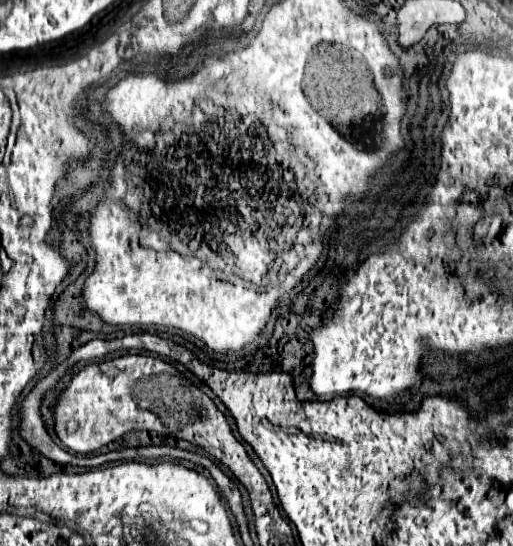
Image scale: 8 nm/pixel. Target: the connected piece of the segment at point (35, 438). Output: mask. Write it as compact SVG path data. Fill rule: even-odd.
M68 363L60 365L58 369L50 371L46 377L42 377L38 381L38 385L26 395L22 409L20 409L20 417L22 417L22 437L28 441L28 445L36 447L40 453L44 453L44 457L58 461L62 465L80 465L80 467L98 467L104 463L112 463L117 461L117 452L119 450L110 451L100 455L72 455L68 451L64 451L62 447L58 447L52 437L46 431L46 425L42 423L42 413L40 413L40 401L44 399L44 395L56 387L56 383L60 381L60 377L66 373Z

